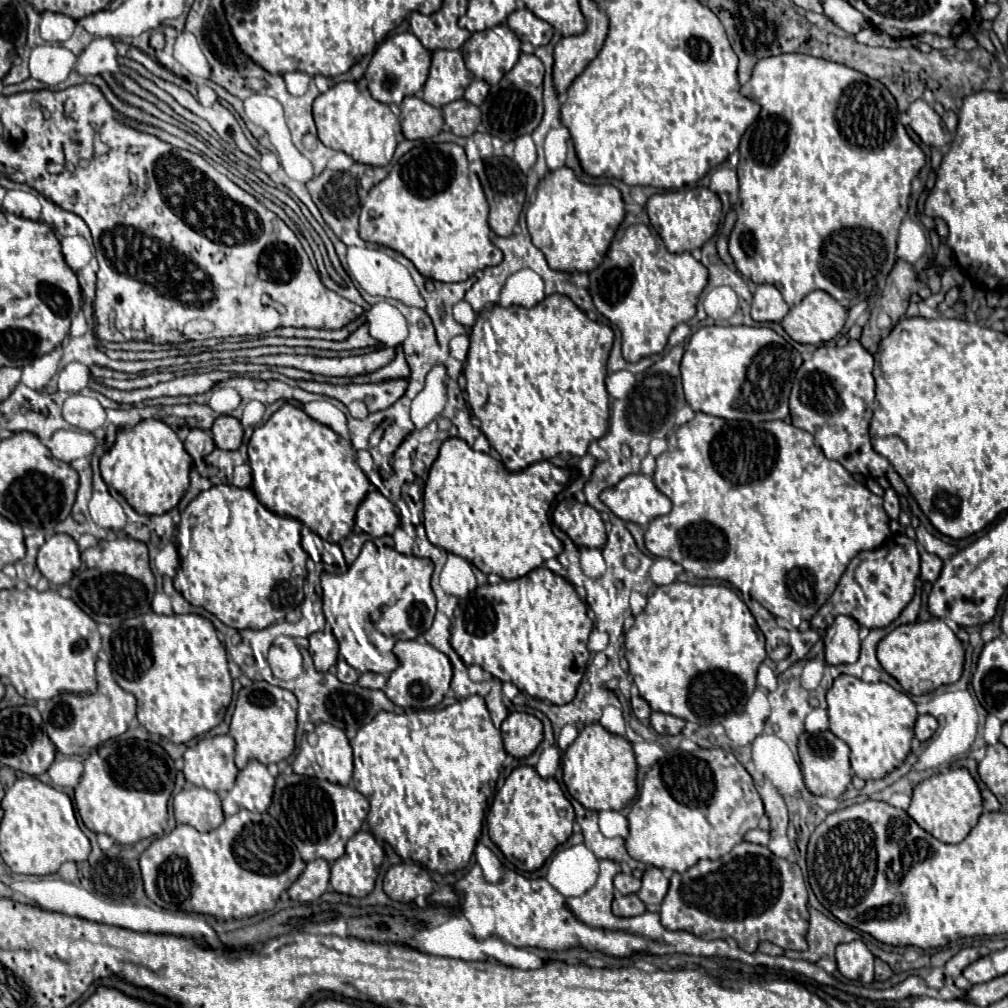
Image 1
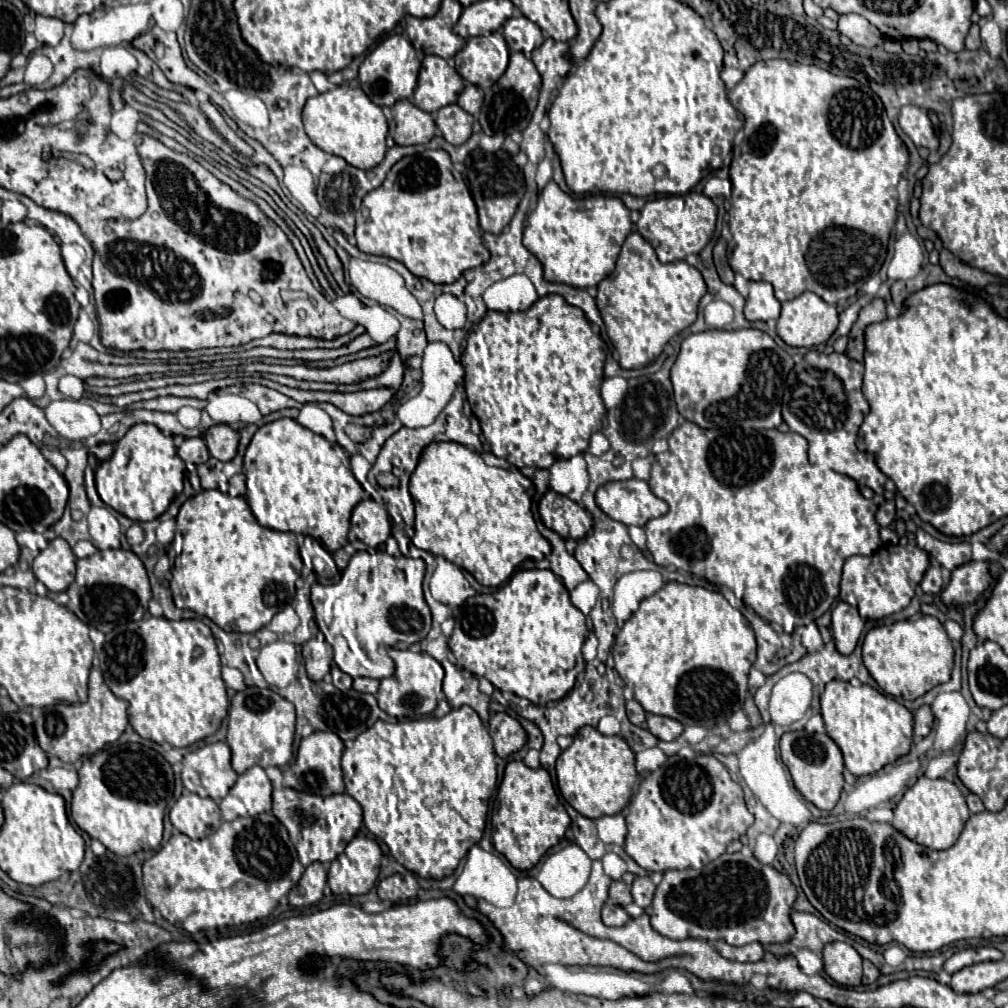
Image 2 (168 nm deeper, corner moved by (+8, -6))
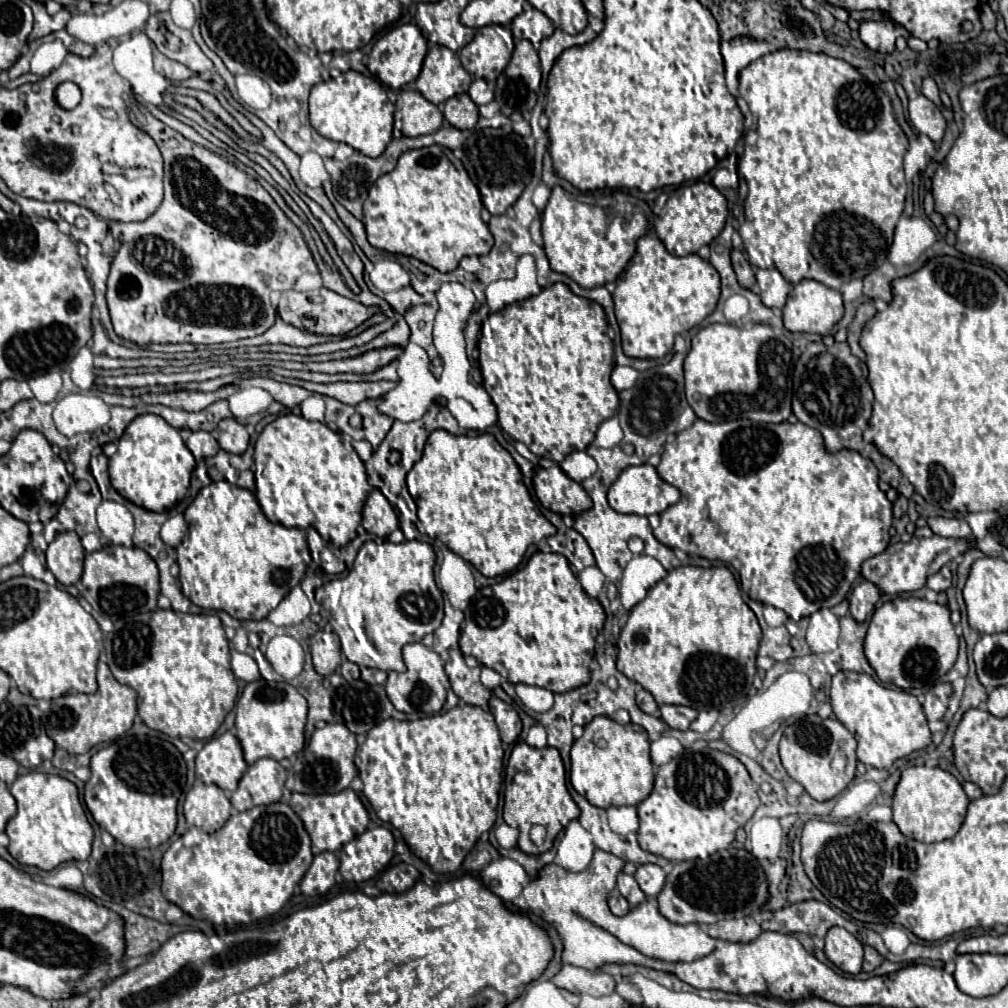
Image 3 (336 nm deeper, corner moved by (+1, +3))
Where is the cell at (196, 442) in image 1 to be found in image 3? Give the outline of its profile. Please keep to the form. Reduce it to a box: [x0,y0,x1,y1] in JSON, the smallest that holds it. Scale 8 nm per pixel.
[187,432,219,460]

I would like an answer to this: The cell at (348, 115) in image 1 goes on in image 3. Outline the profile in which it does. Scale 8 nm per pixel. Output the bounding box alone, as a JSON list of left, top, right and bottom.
[309,70,395,158]

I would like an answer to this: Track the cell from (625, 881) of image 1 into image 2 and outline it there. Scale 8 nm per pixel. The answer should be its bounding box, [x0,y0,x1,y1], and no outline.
[610,881,632,905]

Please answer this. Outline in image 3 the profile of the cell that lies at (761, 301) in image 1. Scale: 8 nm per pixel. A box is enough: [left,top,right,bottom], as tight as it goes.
[755,269,789,308]

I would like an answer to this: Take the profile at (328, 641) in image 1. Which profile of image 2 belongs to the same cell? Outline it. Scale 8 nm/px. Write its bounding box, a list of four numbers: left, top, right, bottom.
[302,633,332,681]

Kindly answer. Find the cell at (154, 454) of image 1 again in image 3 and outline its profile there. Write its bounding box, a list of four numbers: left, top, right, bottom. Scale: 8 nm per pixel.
[109,414,195,512]

